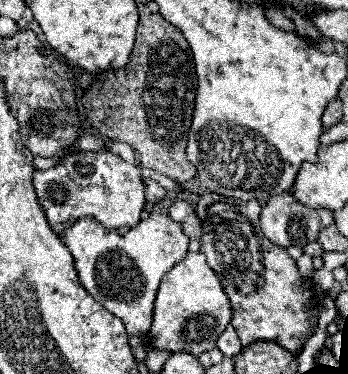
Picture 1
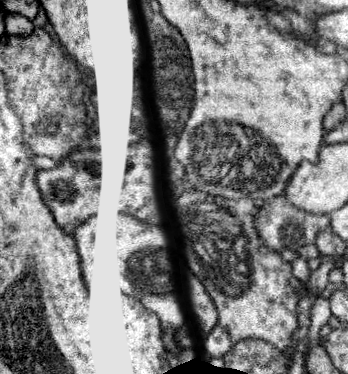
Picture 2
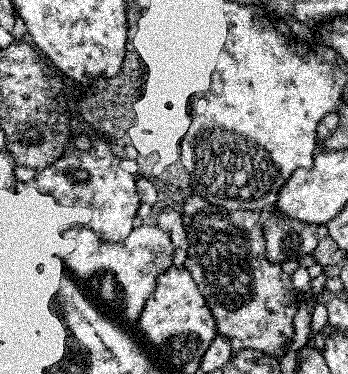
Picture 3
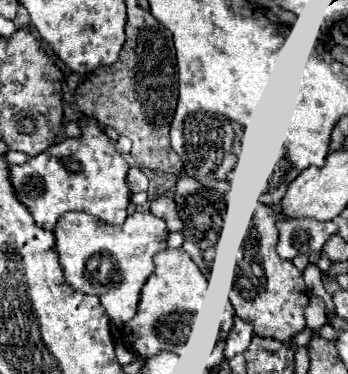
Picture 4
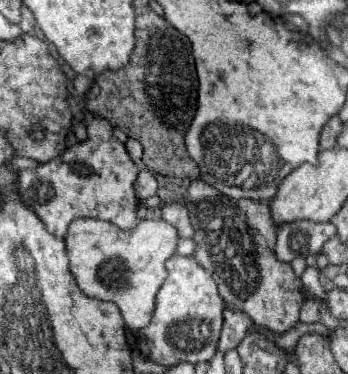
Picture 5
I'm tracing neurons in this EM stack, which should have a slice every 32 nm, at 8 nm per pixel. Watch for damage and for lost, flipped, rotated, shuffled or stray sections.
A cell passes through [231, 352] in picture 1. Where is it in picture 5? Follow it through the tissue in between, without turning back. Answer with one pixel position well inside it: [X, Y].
[236, 324]

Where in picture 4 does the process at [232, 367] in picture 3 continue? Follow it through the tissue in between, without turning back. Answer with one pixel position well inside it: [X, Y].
[271, 364]

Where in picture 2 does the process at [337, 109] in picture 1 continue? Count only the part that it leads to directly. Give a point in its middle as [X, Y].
[334, 119]

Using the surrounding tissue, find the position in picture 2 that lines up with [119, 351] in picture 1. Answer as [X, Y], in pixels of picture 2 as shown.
[152, 347]

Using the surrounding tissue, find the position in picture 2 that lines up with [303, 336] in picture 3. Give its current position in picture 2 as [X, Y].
[305, 327]

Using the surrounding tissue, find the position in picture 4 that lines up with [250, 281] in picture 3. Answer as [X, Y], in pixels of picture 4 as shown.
[262, 271]

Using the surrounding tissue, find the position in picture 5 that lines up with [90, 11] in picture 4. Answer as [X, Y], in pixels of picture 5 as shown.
[97, 14]

